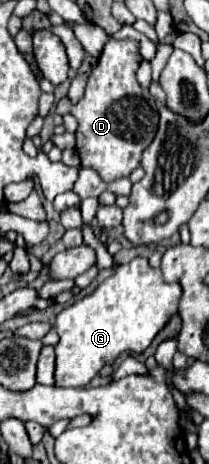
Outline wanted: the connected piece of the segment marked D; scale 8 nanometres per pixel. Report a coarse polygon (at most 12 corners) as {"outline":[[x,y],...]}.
{"outline":[[109,39],[77,121],[81,167],[129,177],[159,113],[139,47]]}

